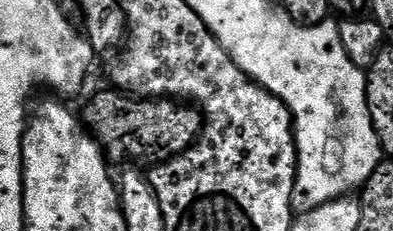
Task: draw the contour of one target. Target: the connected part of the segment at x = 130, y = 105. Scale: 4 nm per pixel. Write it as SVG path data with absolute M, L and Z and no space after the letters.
M120 90L108 91L97 92L86 102L83 123L110 161L153 156L156 152L161 158L178 156L201 134L203 117L200 111L180 99L138 98Z

